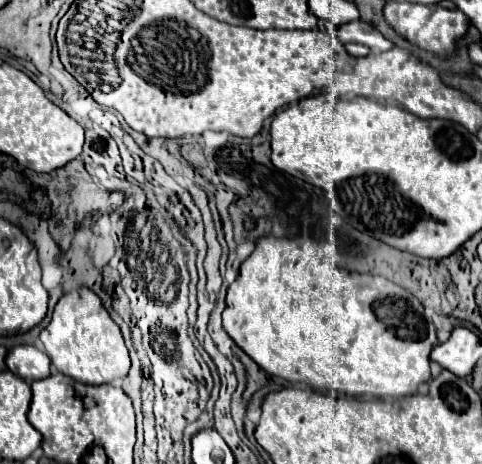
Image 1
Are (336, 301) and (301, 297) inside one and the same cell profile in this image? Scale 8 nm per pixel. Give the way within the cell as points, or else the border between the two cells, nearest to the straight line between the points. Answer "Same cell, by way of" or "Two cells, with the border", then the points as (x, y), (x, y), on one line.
Same cell, by way of (319, 297)

